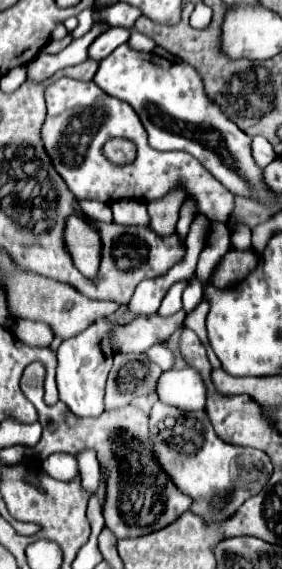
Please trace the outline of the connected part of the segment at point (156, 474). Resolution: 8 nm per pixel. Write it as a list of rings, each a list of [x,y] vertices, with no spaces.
[[[35,361],[27,365],[20,380],[23,393],[37,407],[39,423],[43,425],[43,437],[33,451],[37,459],[45,459],[53,453],[79,455],[87,449],[93,449],[97,453],[105,477],[105,503],[103,503],[105,525],[115,533],[117,539],[141,537],[159,531],[171,525],[175,519],[179,519],[179,515],[189,511],[191,497],[183,495],[183,491],[175,487],[173,479],[163,471],[163,467],[159,467],[159,461],[155,459],[153,439],[149,437],[147,413],[135,409],[133,405],[127,405],[117,411],[105,411],[99,419],[77,419],[63,403],[57,403],[53,407],[45,405],[44,379],[43,363]]]

